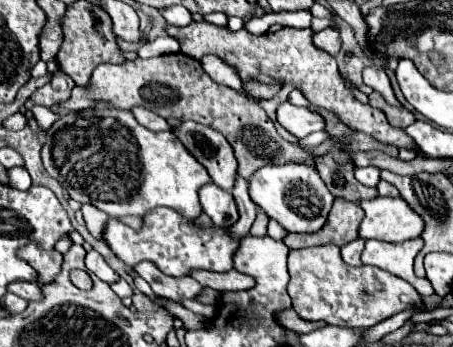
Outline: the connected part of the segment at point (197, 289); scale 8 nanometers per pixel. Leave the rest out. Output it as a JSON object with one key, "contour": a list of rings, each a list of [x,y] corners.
{"contour":[[[141,261],[139,265],[135,265],[135,271],[163,299],[171,299],[171,301],[179,303],[181,299],[193,299],[195,295],[201,293],[201,285],[193,277],[171,277],[171,275],[165,275],[151,261]]]}

